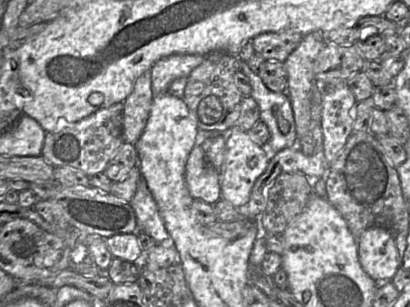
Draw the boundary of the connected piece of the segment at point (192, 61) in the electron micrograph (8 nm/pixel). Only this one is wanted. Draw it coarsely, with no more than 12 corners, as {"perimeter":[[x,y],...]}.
{"perimeter":[[174,54],[150,70],[153,96],[187,78],[205,56]]}

